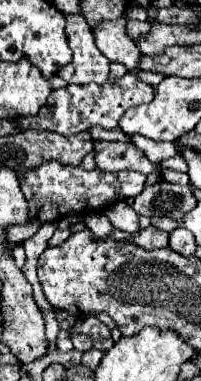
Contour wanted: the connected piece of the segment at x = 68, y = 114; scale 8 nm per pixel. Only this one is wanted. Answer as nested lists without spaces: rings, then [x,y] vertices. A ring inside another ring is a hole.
[[[126,73],[122,79],[106,81],[104,85],[96,85],[96,83],[68,85],[64,89],[54,89],[52,95],[48,97],[46,107],[36,117],[20,117],[18,127],[22,131],[26,131],[28,127],[36,127],[36,129],[58,131],[64,135],[76,135],[96,125],[112,129],[112,127],[118,127],[118,119],[122,117],[126,109],[142,105],[142,103],[150,103],[152,99],[154,99],[154,87],[140,81],[134,73]],[[106,115],[108,115],[108,123],[106,123]]]

